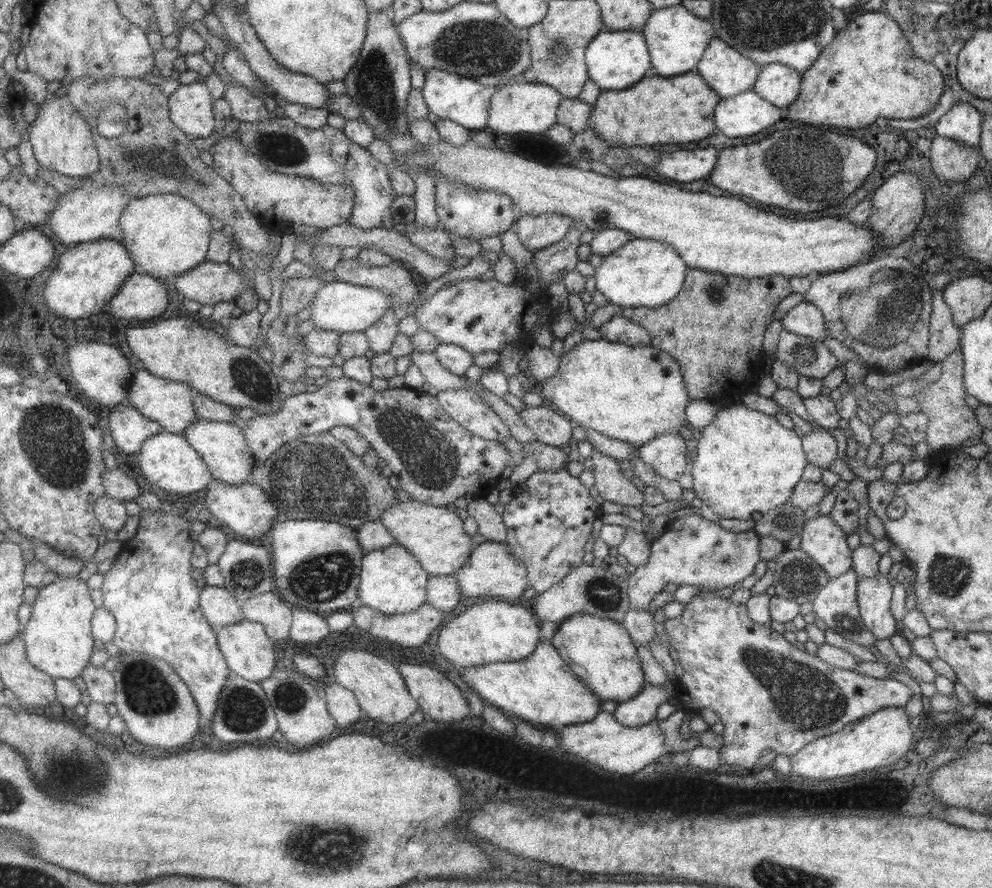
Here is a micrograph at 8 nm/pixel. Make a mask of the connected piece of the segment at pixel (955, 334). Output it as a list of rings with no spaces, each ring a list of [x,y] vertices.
[[[940,292],[933,294],[926,359],[935,362],[943,360],[958,347],[959,339],[960,328],[953,324],[951,312]]]

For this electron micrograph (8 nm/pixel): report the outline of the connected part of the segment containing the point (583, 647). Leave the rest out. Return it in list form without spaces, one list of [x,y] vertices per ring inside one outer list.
[[[575,613],[558,624],[550,641],[577,678],[598,696],[599,702],[625,702],[645,685],[637,646],[625,627],[617,621],[597,618],[589,613]]]

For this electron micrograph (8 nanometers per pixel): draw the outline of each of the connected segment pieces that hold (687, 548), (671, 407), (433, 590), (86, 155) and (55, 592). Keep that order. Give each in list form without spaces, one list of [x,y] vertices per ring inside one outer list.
[[[706,514],[703,518],[697,515],[686,515],[677,520],[671,520],[671,526],[663,531],[658,539],[650,543],[650,555],[645,564],[635,566],[633,573],[625,576],[627,581],[628,601],[633,610],[647,609],[649,602],[655,594],[659,593],[666,582],[674,585],[696,586],[701,591],[716,592],[720,589],[730,587],[737,582],[741,583],[743,578],[753,574],[753,568],[759,562],[759,535],[755,531],[729,532],[721,529],[713,517]]]
[[[585,340],[560,356],[557,373],[553,379],[535,385],[535,390],[545,403],[567,417],[573,425],[591,428],[603,436],[629,442],[640,447],[648,440],[668,432],[679,432],[685,422],[685,407],[689,397],[685,394],[680,366],[669,353],[647,346],[627,346],[615,341]]]
[[[428,575],[425,603],[443,612],[451,612],[459,602],[459,595],[460,590],[453,575]]]
[[[67,94],[62,97],[50,96],[40,106],[36,119],[31,123],[30,139],[41,166],[73,178],[86,178],[93,172],[100,172],[102,160],[94,132],[89,121],[78,113]]]
[[[61,576],[40,588],[33,608],[31,620],[23,630],[29,660],[54,679],[81,677],[96,650],[92,620],[98,606],[89,584],[77,576]]]

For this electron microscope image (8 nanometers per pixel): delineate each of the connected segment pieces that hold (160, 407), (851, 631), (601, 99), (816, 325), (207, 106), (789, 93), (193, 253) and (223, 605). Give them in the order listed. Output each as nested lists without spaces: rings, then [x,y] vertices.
[[[137,366],[126,403],[136,406],[137,410],[140,410],[145,415],[145,418],[160,423],[163,430],[181,435],[189,425],[199,419],[192,403],[192,395],[194,394],[192,388],[187,386],[185,382],[157,378],[149,373],[144,368]]]
[[[850,568],[847,572],[833,578],[833,580],[828,580],[812,600],[812,612],[814,616],[825,623],[827,629],[834,630],[837,634],[851,642],[855,642],[855,644],[869,646],[869,644],[873,645],[875,638],[873,633],[867,630],[861,622],[855,594],[858,578],[855,571]]]
[[[697,72],[671,77],[649,73],[627,90],[600,91],[588,120],[593,123],[595,134],[609,144],[623,142],[625,146],[641,146],[695,142],[707,138],[713,132],[713,108],[720,99]]]
[[[804,300],[793,306],[780,323],[783,329],[799,336],[813,338],[817,342],[822,342],[827,335],[821,312],[813,304]]]
[[[202,79],[179,84],[168,96],[169,118],[190,137],[207,138],[218,126],[212,111],[214,101]]]
[[[779,63],[762,65],[752,90],[763,100],[784,112],[800,93],[801,75],[787,65]]]
[[[164,193],[161,195],[149,195],[146,197],[135,197],[123,213],[121,226],[123,229],[123,243],[128,247],[136,263],[145,275],[151,275],[158,280],[174,279],[179,275],[187,273],[193,267],[207,260],[209,238],[211,235],[210,216],[202,211],[196,203],[181,196]]]
[[[204,585],[201,589],[200,610],[214,629],[244,619],[239,603],[224,586]]]

